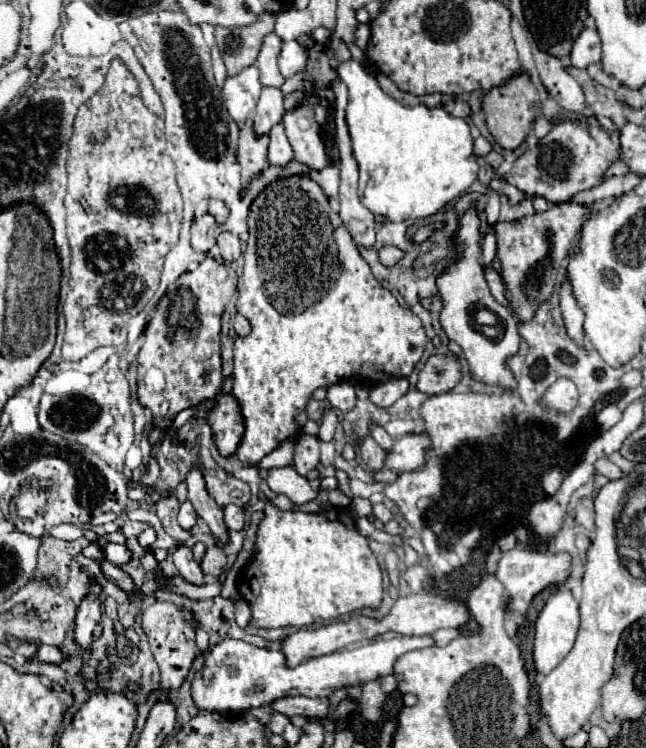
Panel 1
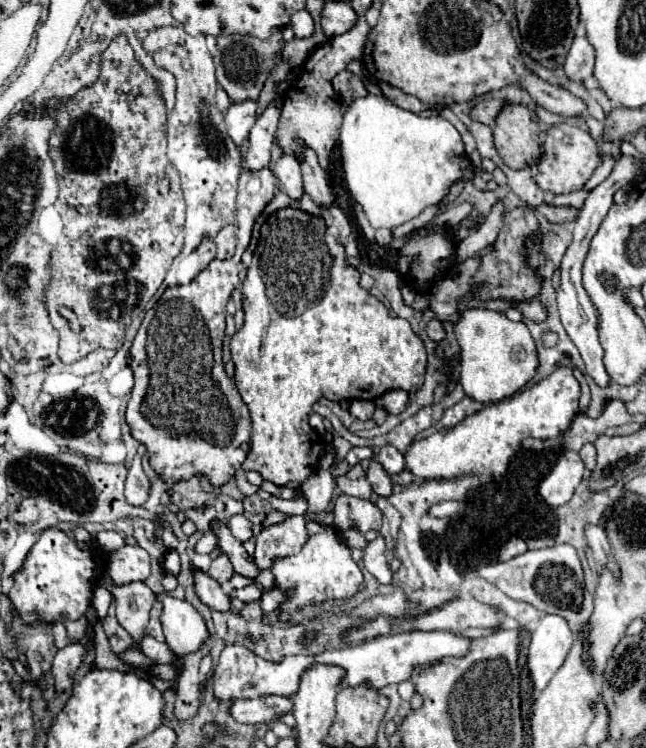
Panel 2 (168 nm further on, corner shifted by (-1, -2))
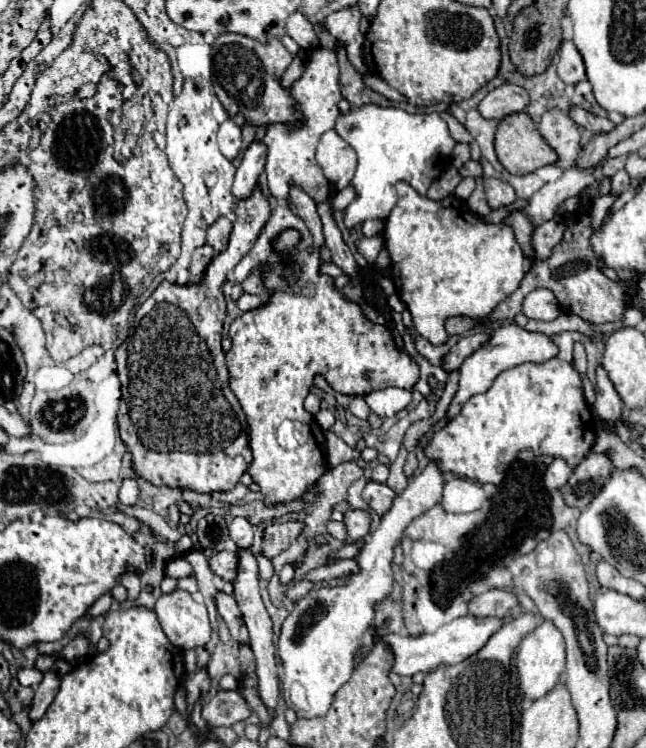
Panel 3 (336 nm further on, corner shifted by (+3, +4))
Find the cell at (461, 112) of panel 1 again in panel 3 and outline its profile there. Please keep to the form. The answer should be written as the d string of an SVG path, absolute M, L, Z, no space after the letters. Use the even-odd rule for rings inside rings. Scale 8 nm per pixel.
M502 84L498 88L494 88L478 106L478 112L484 118L494 118L494 120L502 120L510 114L522 112L528 106L528 92L520 86L514 84Z

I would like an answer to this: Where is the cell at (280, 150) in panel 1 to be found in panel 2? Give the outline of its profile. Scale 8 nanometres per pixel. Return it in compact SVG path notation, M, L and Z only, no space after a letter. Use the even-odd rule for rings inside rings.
M282 154L274 166L274 174L278 182L284 186L284 190L290 194L290 198L298 200L302 196L304 186L302 186L302 176L300 176L300 166L296 156Z

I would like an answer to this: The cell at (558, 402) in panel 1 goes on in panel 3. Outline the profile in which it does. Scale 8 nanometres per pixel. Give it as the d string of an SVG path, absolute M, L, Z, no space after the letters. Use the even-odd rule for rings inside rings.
M550 358L502 372L490 390L472 396L458 418L434 434L426 456L438 458L444 472L454 472L480 484L500 484L514 454L522 450L562 458L570 468L576 468L592 450L594 434L594 416L584 400L580 374L570 362Z

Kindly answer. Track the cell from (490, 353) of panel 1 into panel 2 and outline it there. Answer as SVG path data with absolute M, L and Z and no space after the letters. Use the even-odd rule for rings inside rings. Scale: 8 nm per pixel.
M468 308L454 324L454 336L460 344L460 384L464 394L478 402L498 402L518 392L538 368L536 344L522 322L512 322L504 314L484 308Z

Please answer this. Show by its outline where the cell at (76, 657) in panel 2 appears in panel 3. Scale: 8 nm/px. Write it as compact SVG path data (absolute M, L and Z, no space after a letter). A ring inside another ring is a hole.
M52 668L52 670L48 670L44 674L44 680L36 688L36 694L34 694L34 700L32 700L32 708L30 708L30 720L32 722L40 720L42 714L48 710L48 706L52 704L56 692L58 692L58 686L60 686L60 676L58 676L56 668Z

